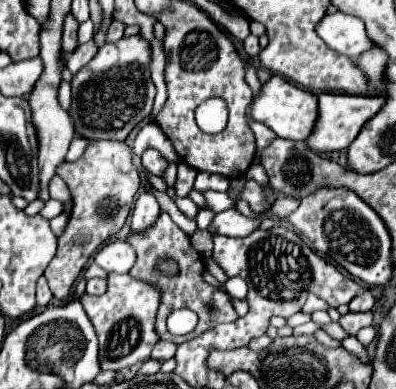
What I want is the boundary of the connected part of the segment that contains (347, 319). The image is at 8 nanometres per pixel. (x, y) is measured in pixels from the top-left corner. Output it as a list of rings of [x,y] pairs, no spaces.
[[[348,312],[348,314],[340,316],[338,322],[340,322],[340,326],[348,334],[356,334],[358,330],[362,330],[362,328],[372,324],[372,312],[364,312],[364,314],[352,314],[352,312]]]

